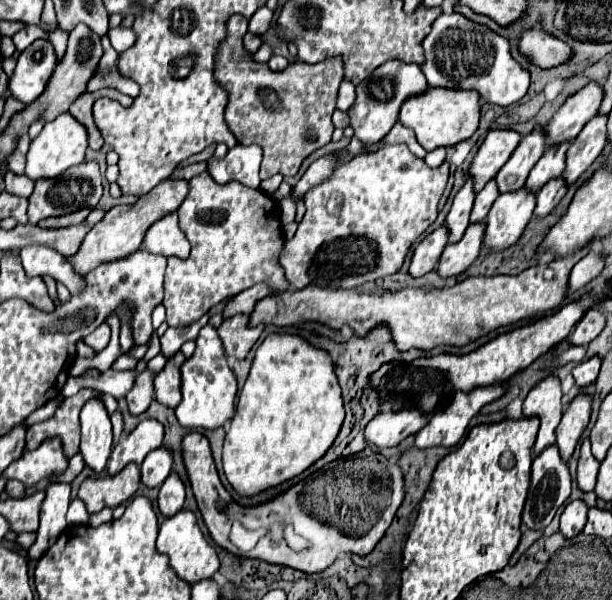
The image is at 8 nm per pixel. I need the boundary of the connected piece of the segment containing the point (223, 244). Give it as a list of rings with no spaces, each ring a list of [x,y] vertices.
[[[203,171],[201,175],[193,177],[189,181],[189,193],[185,197],[185,201],[181,203],[179,207],[179,227],[181,231],[187,235],[187,239],[191,241],[191,255],[187,259],[167,259],[167,273],[165,273],[165,297],[163,297],[163,305],[167,309],[167,323],[169,327],[187,327],[191,323],[195,323],[197,319],[201,319],[213,305],[219,305],[223,299],[231,297],[231,295],[237,295],[241,289],[247,289],[247,287],[253,287],[255,283],[267,283],[273,287],[273,291],[287,291],[289,289],[289,281],[285,279],[285,273],[281,269],[281,263],[279,263],[279,255],[283,251],[283,225],[279,221],[279,211],[277,211],[277,223],[275,223],[275,209],[269,213],[267,207],[275,207],[275,199],[269,197],[267,193],[263,193],[261,189],[251,189],[251,187],[245,187],[241,185],[239,181],[229,181],[225,185],[217,183],[207,171]]]

